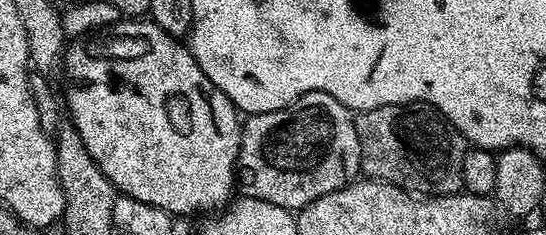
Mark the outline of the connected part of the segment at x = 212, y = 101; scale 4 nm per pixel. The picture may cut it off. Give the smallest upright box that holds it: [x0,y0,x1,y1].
[64,18,242,218]

